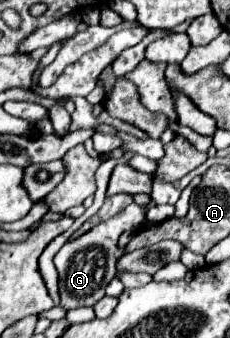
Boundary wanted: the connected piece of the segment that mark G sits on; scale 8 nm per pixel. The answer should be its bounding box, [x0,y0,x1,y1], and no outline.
[55,204,147,310]

